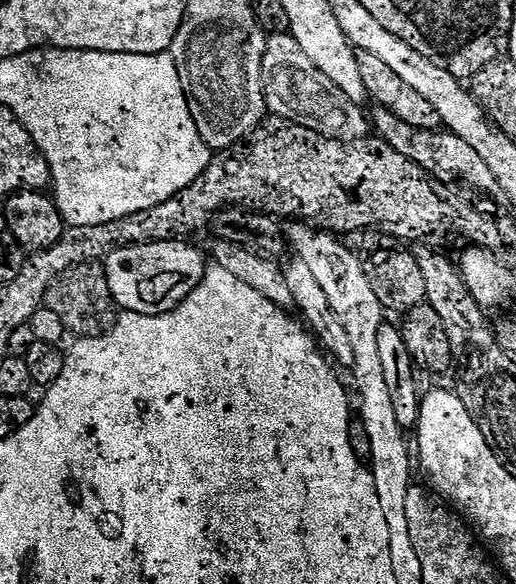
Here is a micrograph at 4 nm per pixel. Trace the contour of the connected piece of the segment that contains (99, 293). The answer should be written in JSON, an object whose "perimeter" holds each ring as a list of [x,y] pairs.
{"perimeter":[[[100,261],[66,268],[51,282],[45,294],[44,307],[55,314],[64,328],[78,339],[105,336],[116,323],[117,307]]]}

